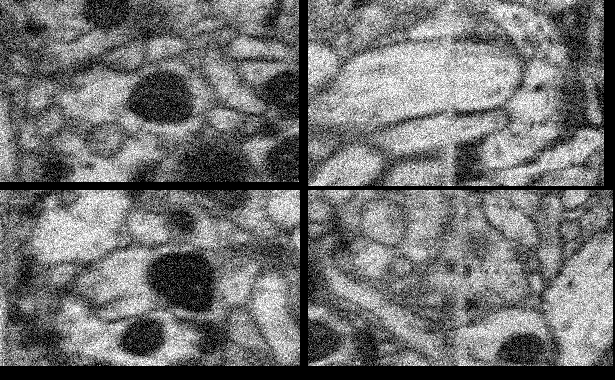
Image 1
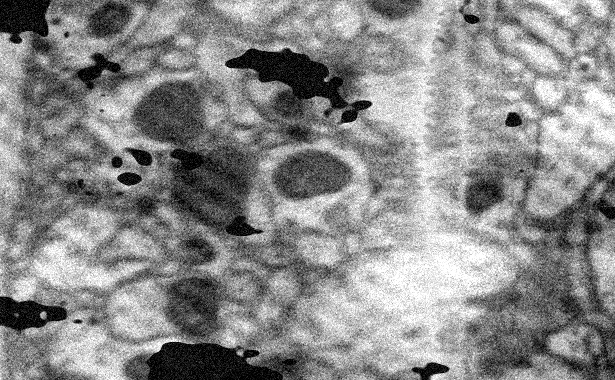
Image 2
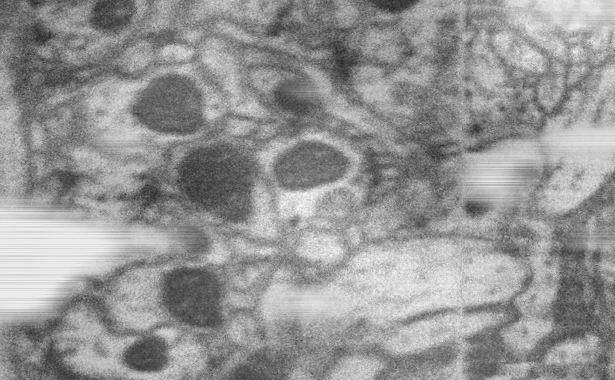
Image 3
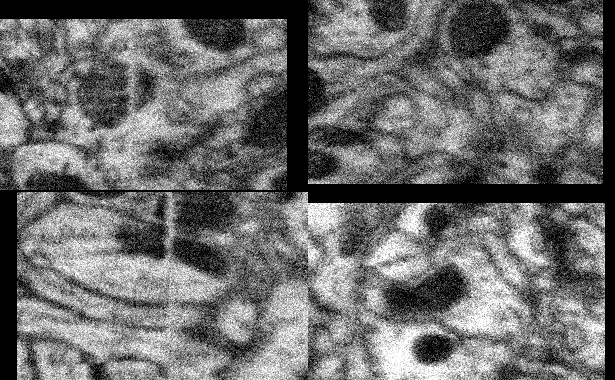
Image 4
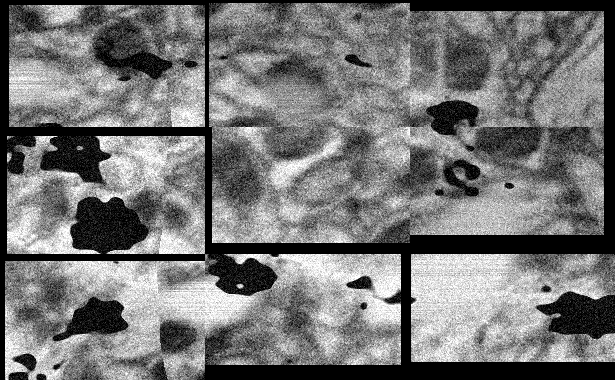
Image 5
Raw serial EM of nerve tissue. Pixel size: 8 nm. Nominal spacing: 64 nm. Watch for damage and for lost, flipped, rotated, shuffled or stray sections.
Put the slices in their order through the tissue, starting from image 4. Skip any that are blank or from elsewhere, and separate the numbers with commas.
4, 5, 1, 3, 2

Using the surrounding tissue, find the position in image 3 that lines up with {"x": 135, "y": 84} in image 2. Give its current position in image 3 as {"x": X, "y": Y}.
{"x": 136, "y": 74}

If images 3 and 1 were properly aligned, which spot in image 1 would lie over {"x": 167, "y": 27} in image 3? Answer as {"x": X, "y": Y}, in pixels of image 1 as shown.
{"x": 158, "y": 19}

